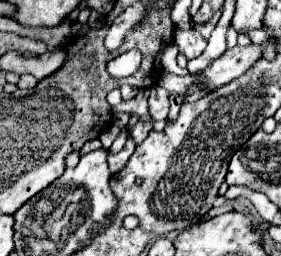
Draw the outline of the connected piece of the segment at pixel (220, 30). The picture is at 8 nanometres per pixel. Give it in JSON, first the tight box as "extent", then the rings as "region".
{"extent":[187,22,229,74],"region":[[[219,22],[215,26],[215,30],[213,30],[213,34],[209,38],[209,44],[205,48],[205,52],[199,58],[189,60],[189,64],[187,64],[189,74],[199,72],[199,70],[205,70],[215,58],[219,58],[227,50],[227,28],[229,28],[229,24],[225,24],[225,22]]]}

